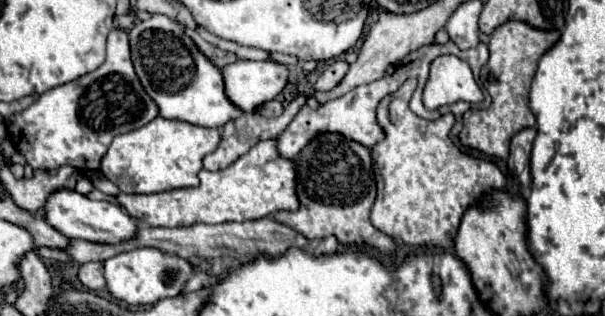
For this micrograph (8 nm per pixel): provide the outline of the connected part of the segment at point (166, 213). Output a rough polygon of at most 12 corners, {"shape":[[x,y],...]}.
{"shape":[[256,143],[200,185],[118,195],[150,227],[300,209],[296,159]]}

